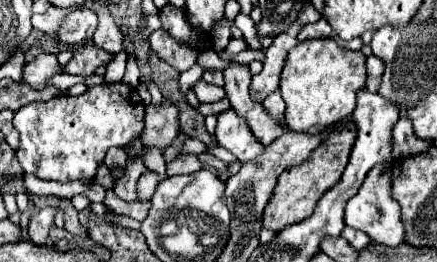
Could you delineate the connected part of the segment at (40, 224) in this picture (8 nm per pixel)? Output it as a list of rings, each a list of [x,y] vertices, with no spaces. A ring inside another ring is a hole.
[[[45,207],[41,209],[35,217],[31,217],[29,221],[29,229],[27,229],[27,237],[33,245],[45,245],[49,239],[49,229],[53,225],[53,217],[55,217],[57,209],[53,207]]]

